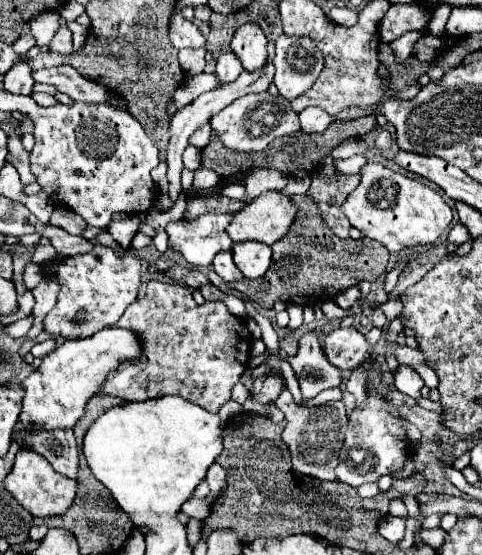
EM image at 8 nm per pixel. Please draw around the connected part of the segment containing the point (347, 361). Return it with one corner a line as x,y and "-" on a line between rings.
337,328
323,338
325,356
341,370
355,368
369,358
371,344
357,328

